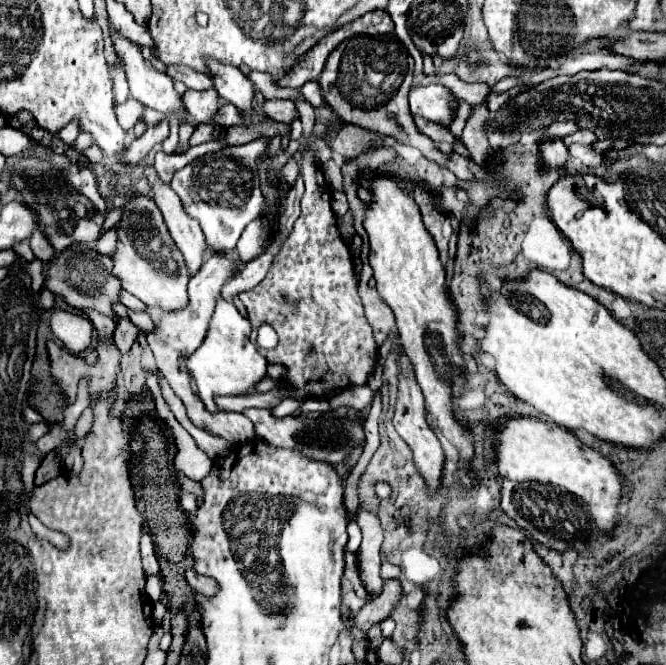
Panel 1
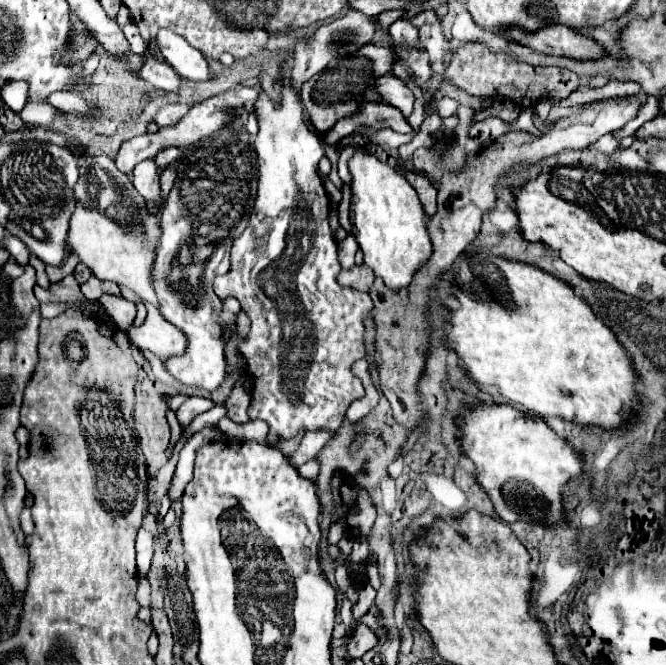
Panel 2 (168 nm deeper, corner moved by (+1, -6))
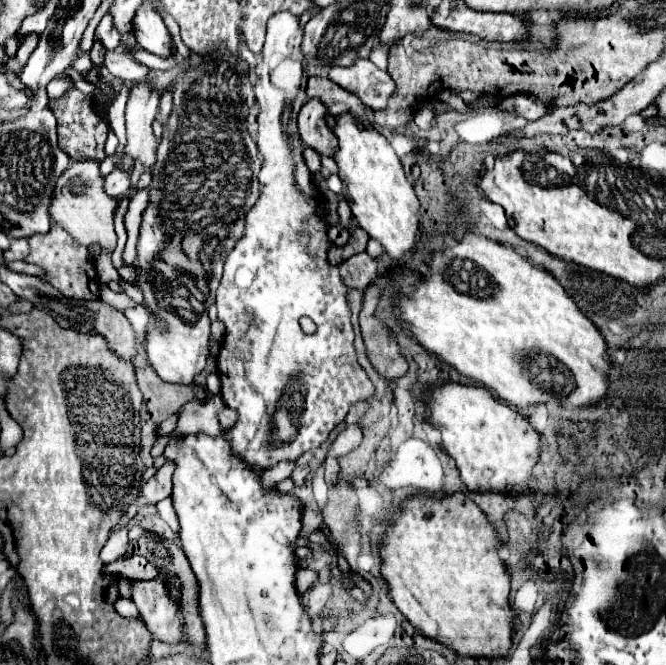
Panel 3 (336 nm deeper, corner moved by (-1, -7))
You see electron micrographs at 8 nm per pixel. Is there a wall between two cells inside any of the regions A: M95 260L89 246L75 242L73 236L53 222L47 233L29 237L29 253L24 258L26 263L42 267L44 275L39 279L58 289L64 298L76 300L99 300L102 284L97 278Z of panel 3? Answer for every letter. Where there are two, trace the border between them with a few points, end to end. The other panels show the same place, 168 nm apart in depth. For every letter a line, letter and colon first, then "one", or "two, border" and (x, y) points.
A: one

